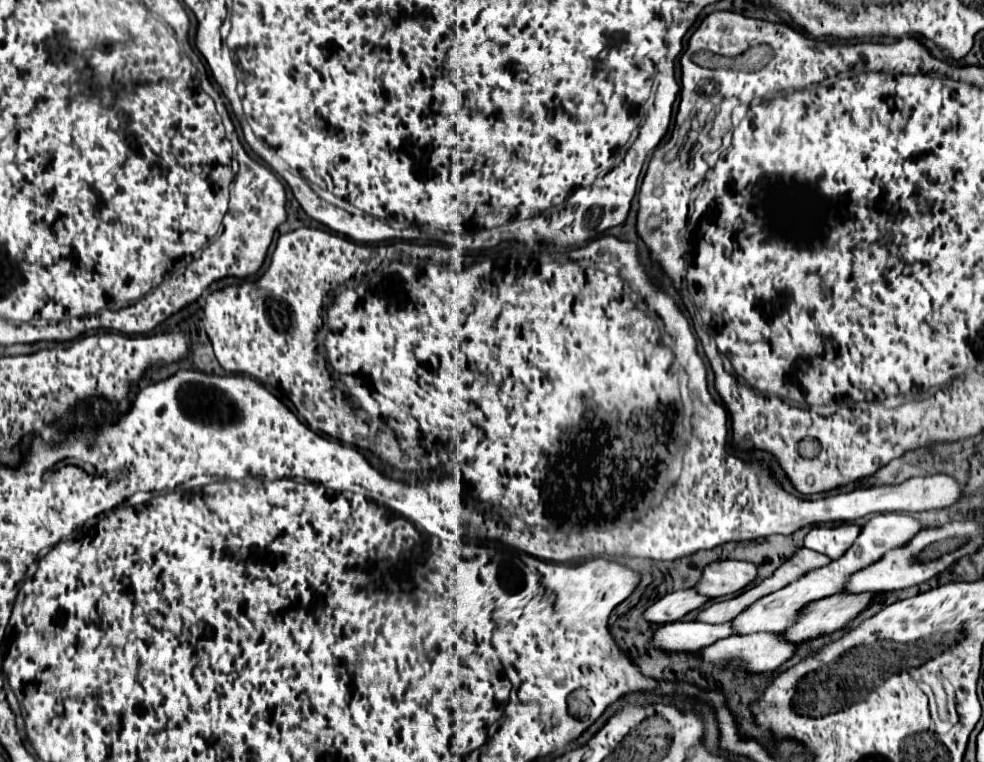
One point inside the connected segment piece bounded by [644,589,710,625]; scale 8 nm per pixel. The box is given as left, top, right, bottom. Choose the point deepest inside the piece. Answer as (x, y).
(672, 607)

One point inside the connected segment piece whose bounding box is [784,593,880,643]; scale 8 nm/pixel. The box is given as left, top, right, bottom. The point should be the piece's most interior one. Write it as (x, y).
(834, 613)

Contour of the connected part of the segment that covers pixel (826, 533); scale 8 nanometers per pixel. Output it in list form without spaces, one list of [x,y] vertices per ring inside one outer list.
[[[838,523],[838,525],[816,525],[806,535],[804,547],[824,553],[832,559],[840,559],[860,535],[860,525],[856,523]]]

